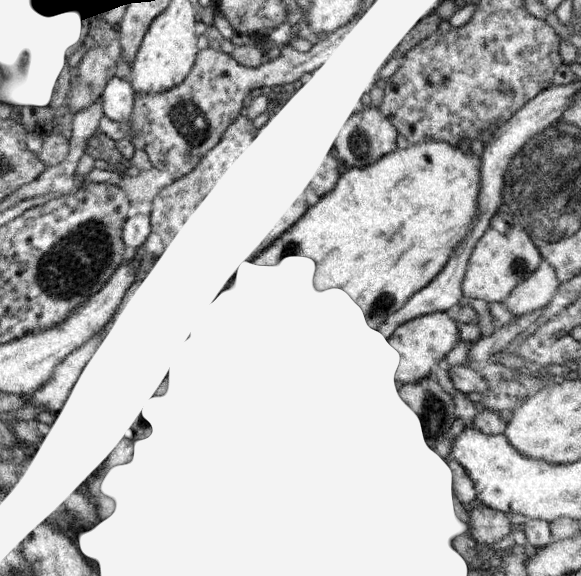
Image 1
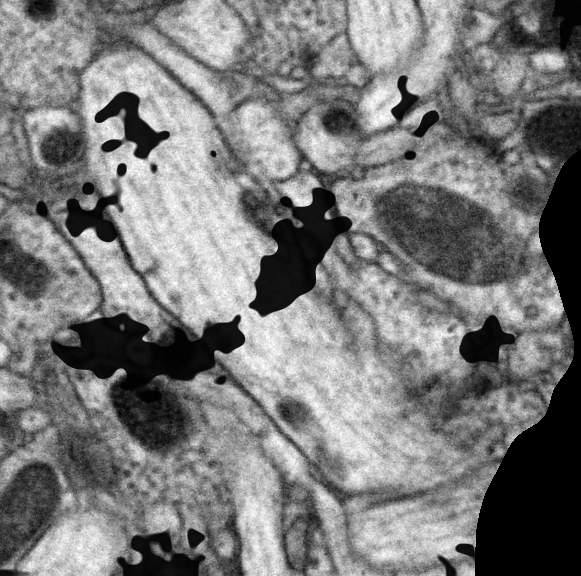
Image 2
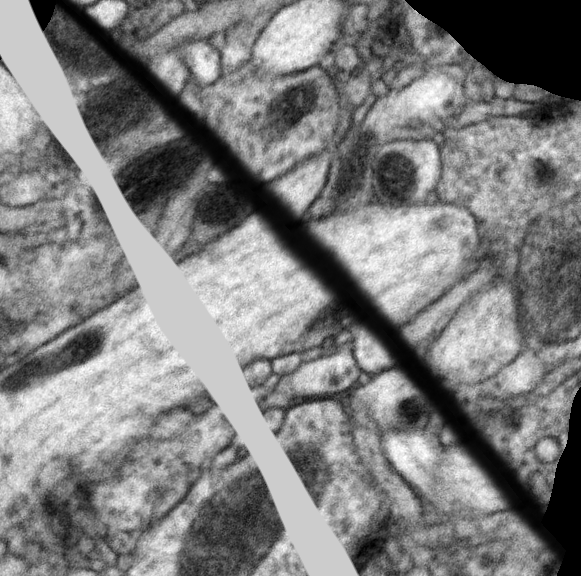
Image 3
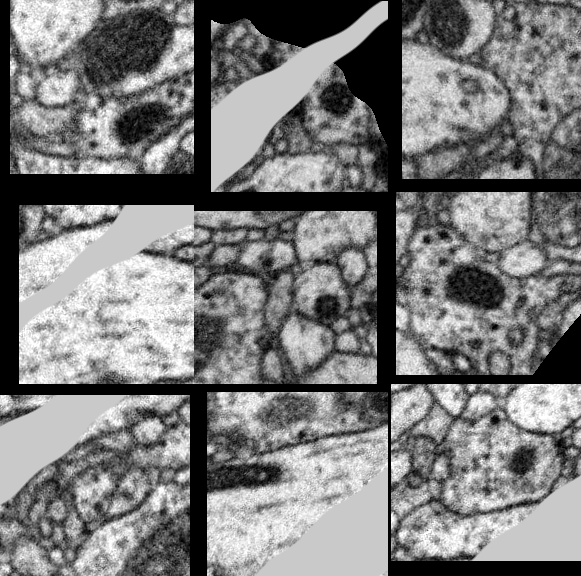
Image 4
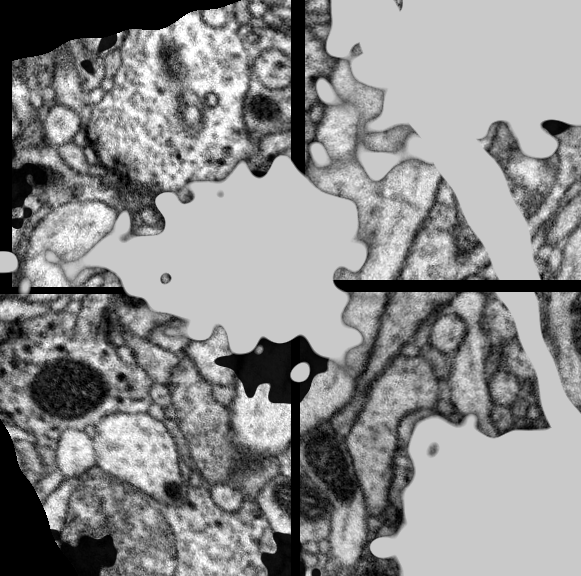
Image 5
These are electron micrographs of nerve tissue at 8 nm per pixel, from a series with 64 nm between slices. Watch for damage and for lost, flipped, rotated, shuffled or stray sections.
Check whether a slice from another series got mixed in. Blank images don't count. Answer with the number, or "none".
none

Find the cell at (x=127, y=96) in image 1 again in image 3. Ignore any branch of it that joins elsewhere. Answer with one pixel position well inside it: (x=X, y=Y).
(x=204, y=60)

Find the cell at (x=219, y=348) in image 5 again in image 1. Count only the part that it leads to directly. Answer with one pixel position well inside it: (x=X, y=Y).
(x=416, y=346)

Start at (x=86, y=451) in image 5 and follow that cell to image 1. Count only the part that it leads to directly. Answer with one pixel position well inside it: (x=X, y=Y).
(x=533, y=294)

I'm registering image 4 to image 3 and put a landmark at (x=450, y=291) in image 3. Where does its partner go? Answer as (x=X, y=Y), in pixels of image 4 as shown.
(x=476, y=153)

